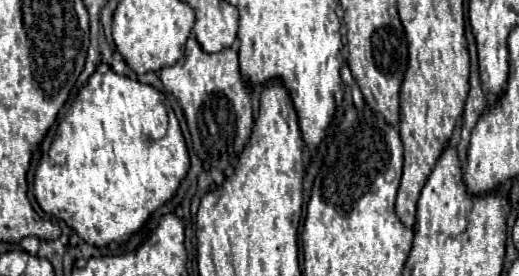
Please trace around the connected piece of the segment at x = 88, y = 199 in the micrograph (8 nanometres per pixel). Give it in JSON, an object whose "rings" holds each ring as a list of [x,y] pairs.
{"rings":[[[114,70],[106,74],[94,72],[58,124],[48,154],[40,160],[34,176],[34,196],[46,214],[64,220],[88,244],[102,248],[110,242],[128,242],[150,214],[176,194],[189,166],[189,151],[180,124],[162,92],[118,76]]]}

